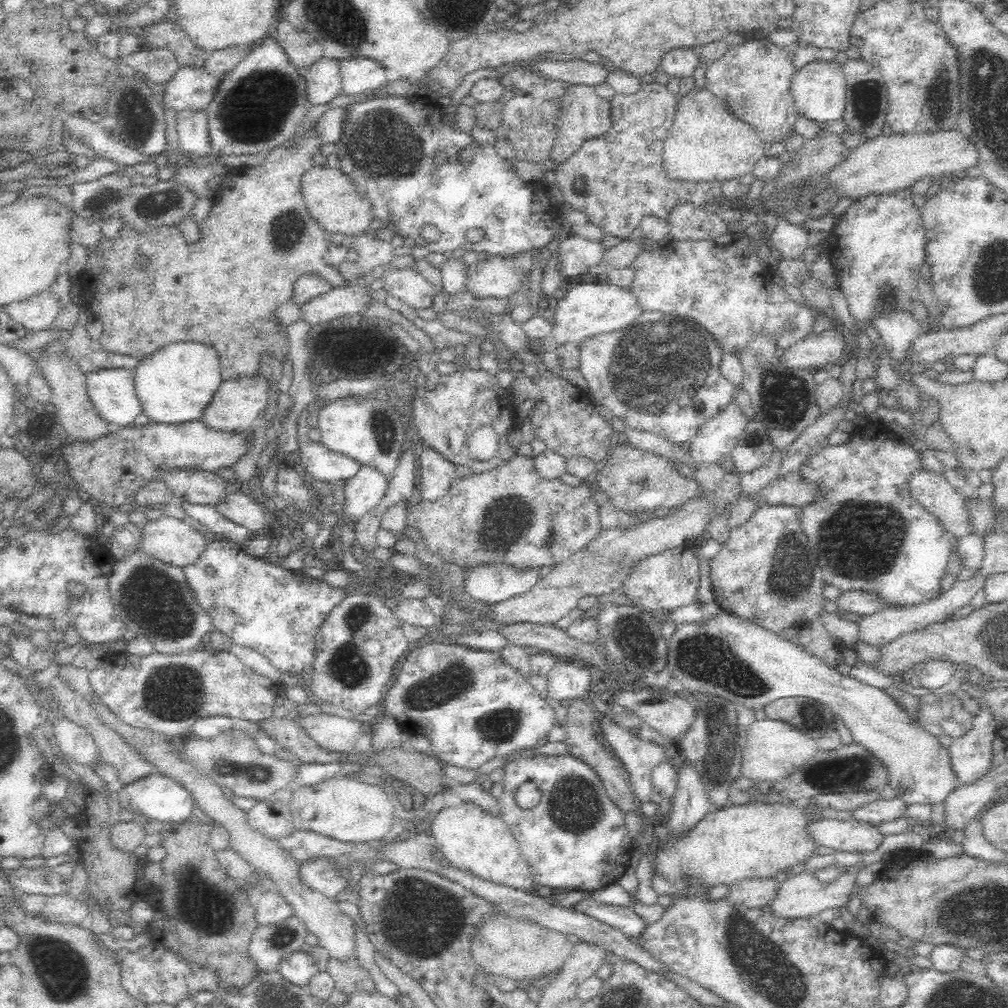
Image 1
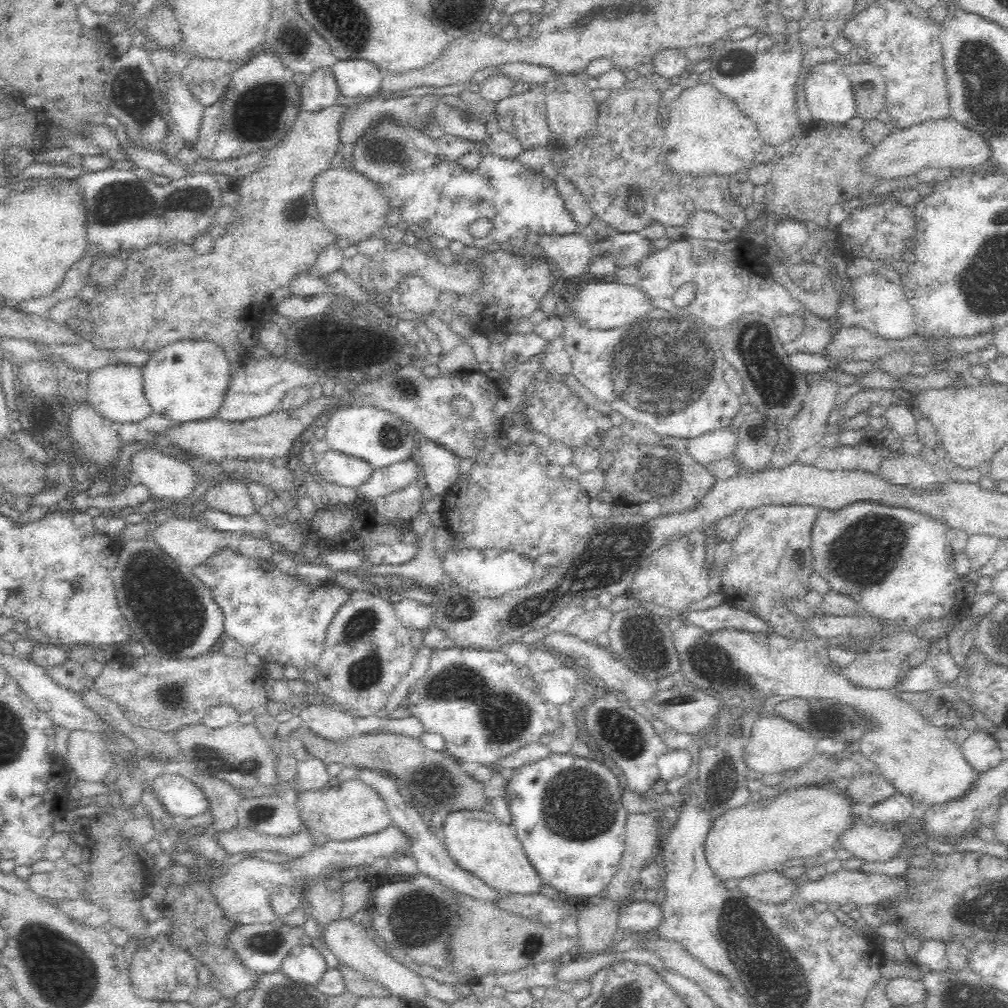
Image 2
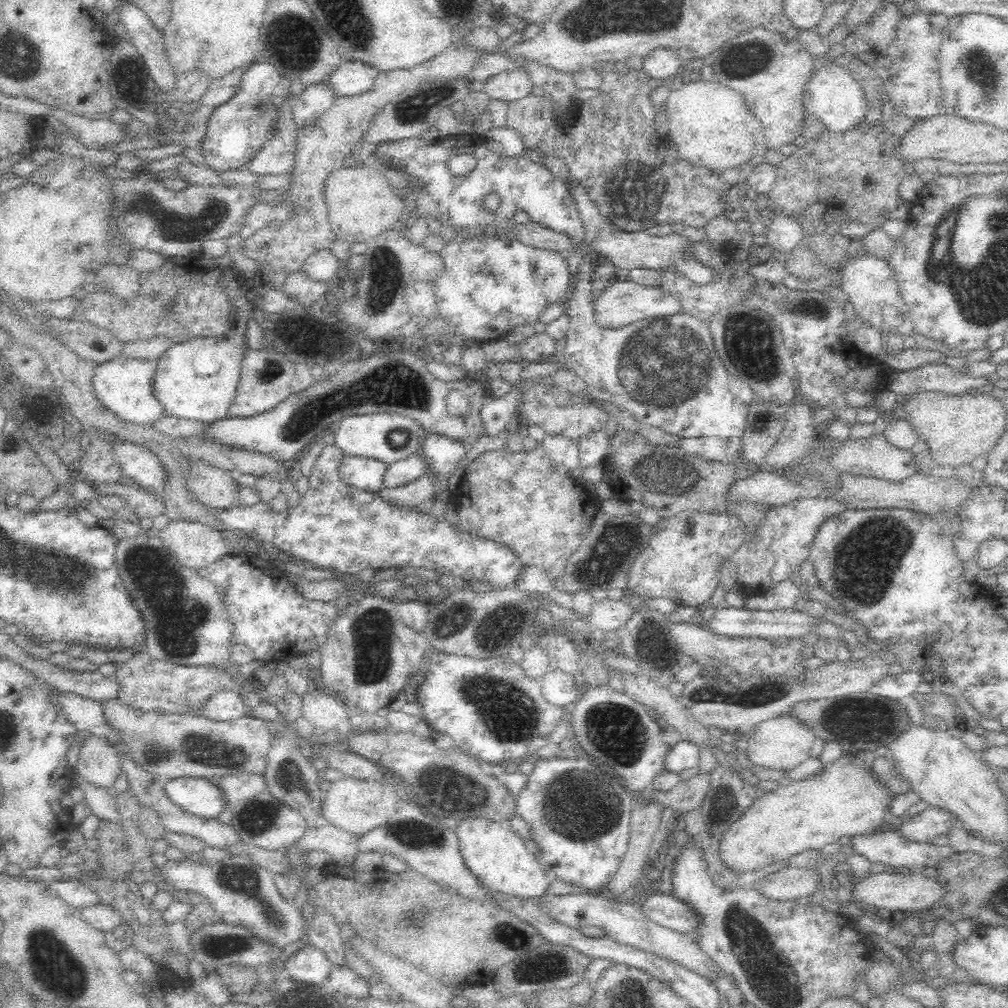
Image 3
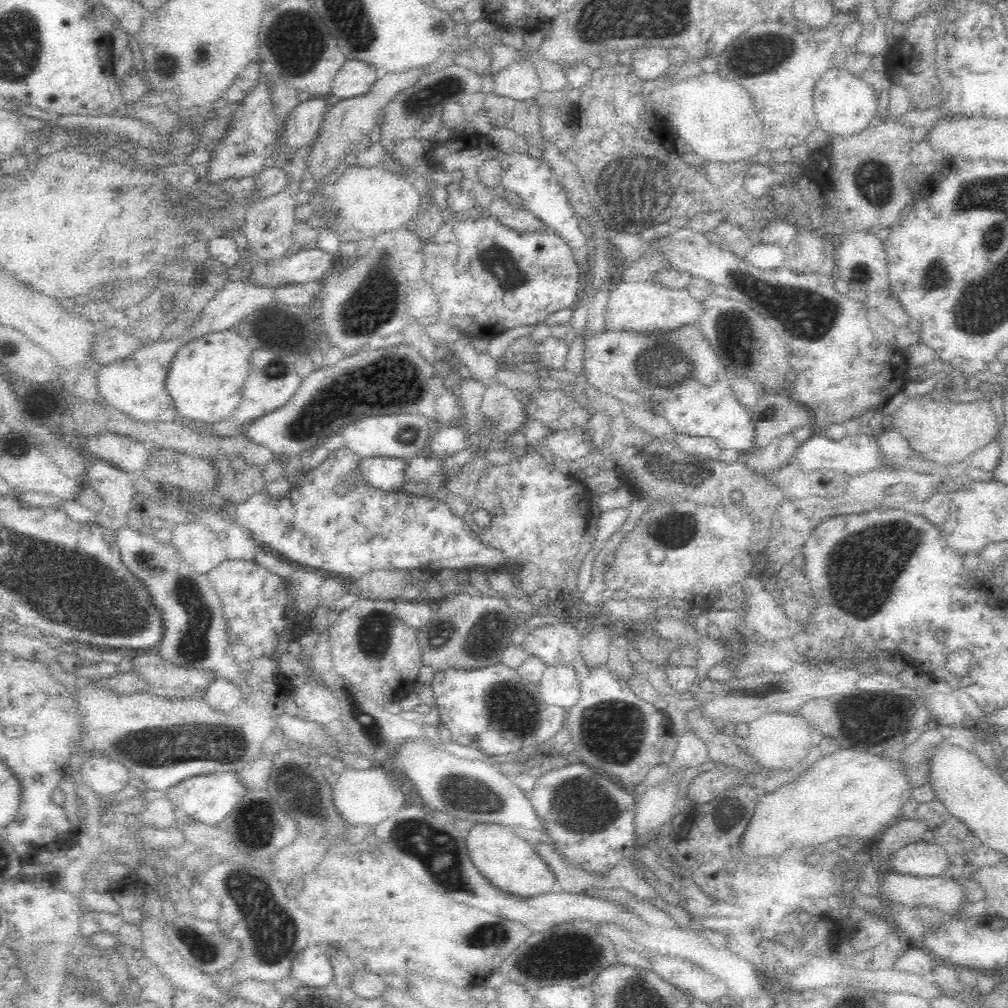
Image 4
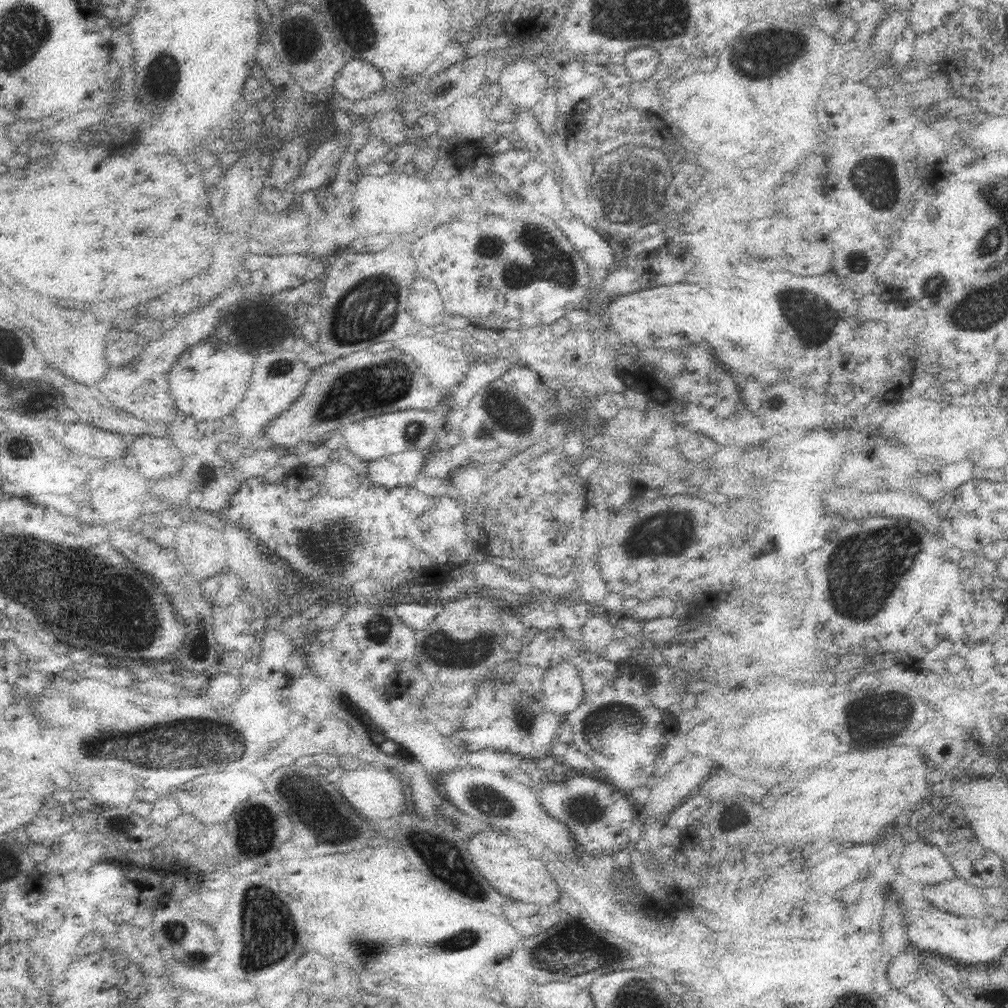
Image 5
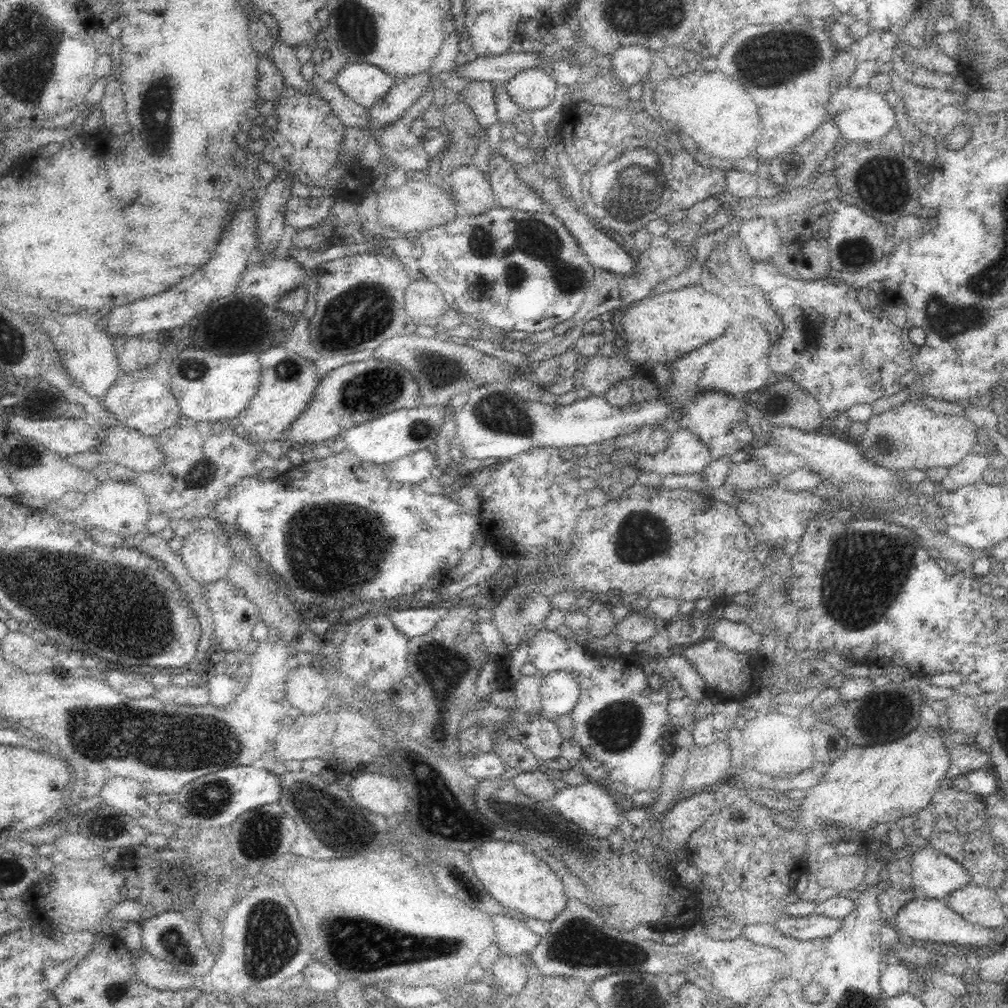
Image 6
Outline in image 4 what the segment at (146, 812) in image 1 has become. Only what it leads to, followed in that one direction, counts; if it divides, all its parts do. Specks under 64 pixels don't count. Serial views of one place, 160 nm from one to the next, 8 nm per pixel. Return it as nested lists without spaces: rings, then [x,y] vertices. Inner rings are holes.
[[[214,772],[202,774],[188,778],[180,784],[174,785],[173,789],[168,789],[165,794],[169,794],[172,802],[186,811],[190,818],[196,818],[200,822],[217,823],[222,822],[233,810],[234,807],[252,790],[238,780],[240,775],[237,772]]]

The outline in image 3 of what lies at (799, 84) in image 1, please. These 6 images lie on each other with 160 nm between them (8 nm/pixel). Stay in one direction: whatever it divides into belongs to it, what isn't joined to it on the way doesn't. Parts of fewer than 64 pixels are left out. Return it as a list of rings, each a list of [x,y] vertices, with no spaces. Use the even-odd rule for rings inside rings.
[[[836,64],[830,66],[820,66],[818,72],[812,77],[808,86],[809,108],[814,108],[814,116],[820,118],[820,128],[825,128],[835,134],[848,133],[850,130],[857,128],[866,120],[866,114],[874,114],[875,108],[868,108],[869,100],[864,97],[864,90],[860,84],[850,76],[846,68],[840,68]]]

